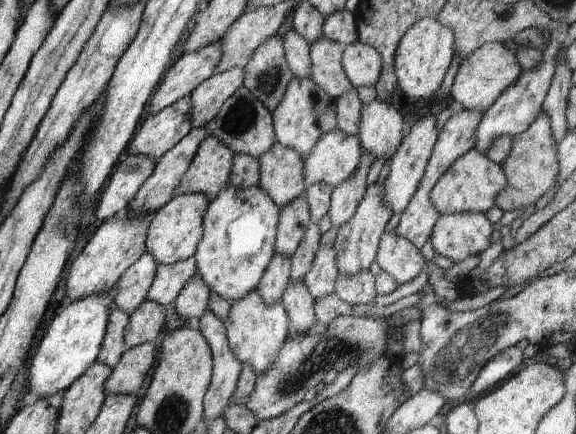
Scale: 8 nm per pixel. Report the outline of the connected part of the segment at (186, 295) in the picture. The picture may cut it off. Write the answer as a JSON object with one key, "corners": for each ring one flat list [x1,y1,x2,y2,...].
{"corners":[[196,273,179,292,174,302,175,309,183,318,200,318,208,309,210,290,204,279]]}

